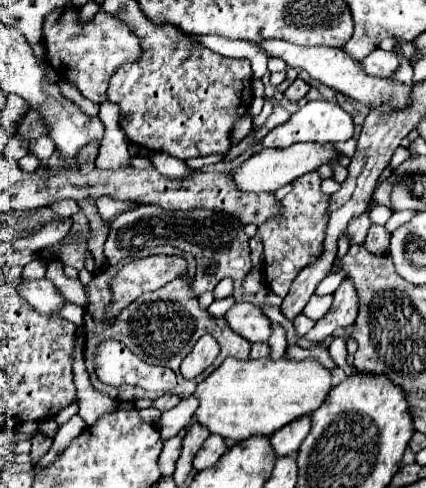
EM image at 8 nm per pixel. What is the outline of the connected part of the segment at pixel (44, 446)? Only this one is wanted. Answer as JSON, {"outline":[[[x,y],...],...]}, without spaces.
{"outline":[[[37,433],[37,435],[33,435],[31,437],[31,464],[35,465],[39,461],[39,457],[43,455],[43,453],[47,453],[49,451],[49,447],[51,447],[51,443],[53,443],[53,439],[51,437],[47,437],[47,435],[43,435],[43,433]]]}

